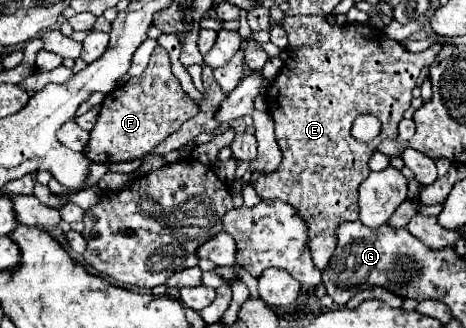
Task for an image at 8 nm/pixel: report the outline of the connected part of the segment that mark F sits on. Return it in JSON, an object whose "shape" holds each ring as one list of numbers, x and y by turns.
{"shape":[[157,45,147,69,141,75,131,77,125,85,105,95,97,123,91,131,91,139,83,153,93,163,103,165,141,159,149,151,153,151,157,143,161,143,165,137,169,137,197,113,199,105,193,99,189,99,189,95,181,89,177,77,171,73,171,61,167,51]]}

